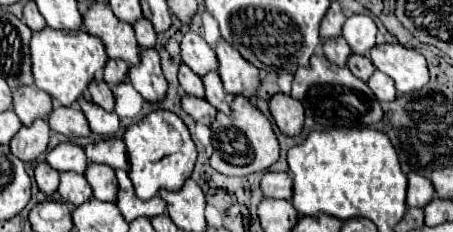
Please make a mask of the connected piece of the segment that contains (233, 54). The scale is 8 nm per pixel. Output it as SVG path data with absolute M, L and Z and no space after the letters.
M225 40L217 42L217 58L219 58L219 76L225 86L225 90L233 96L253 96L257 94L261 86L259 70L241 58L233 46L229 46Z

